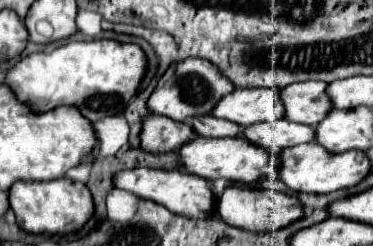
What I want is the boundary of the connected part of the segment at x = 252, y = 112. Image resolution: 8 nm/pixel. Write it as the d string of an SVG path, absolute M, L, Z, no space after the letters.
M239 89L223 95L211 109L213 117L233 121L237 125L251 125L269 119L283 119L283 103L277 89Z

